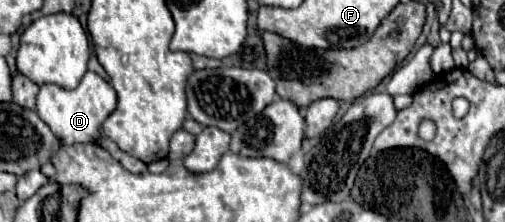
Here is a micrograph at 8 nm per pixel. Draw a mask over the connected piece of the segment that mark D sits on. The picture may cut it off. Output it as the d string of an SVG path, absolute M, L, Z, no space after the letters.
M87 72L77 88L63 90L55 84L43 84L37 94L37 112L39 118L53 130L53 134L61 140L61 144L93 144L101 138L101 124L105 118L117 108L117 92L115 88L97 76L95 72Z

